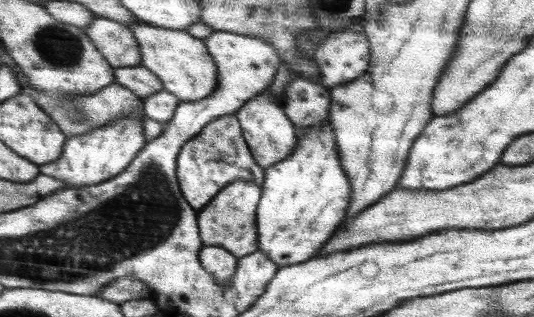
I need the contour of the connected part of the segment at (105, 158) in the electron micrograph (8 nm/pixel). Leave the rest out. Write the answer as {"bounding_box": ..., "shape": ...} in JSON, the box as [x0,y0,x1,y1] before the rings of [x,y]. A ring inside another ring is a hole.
{"bounding_box":[41,108,145,188],"shape":[[[145,108],[135,111],[117,122],[111,122],[85,135],[68,138],[63,156],[57,162],[41,166],[41,174],[61,179],[73,188],[97,186],[128,170],[145,149]]]}

